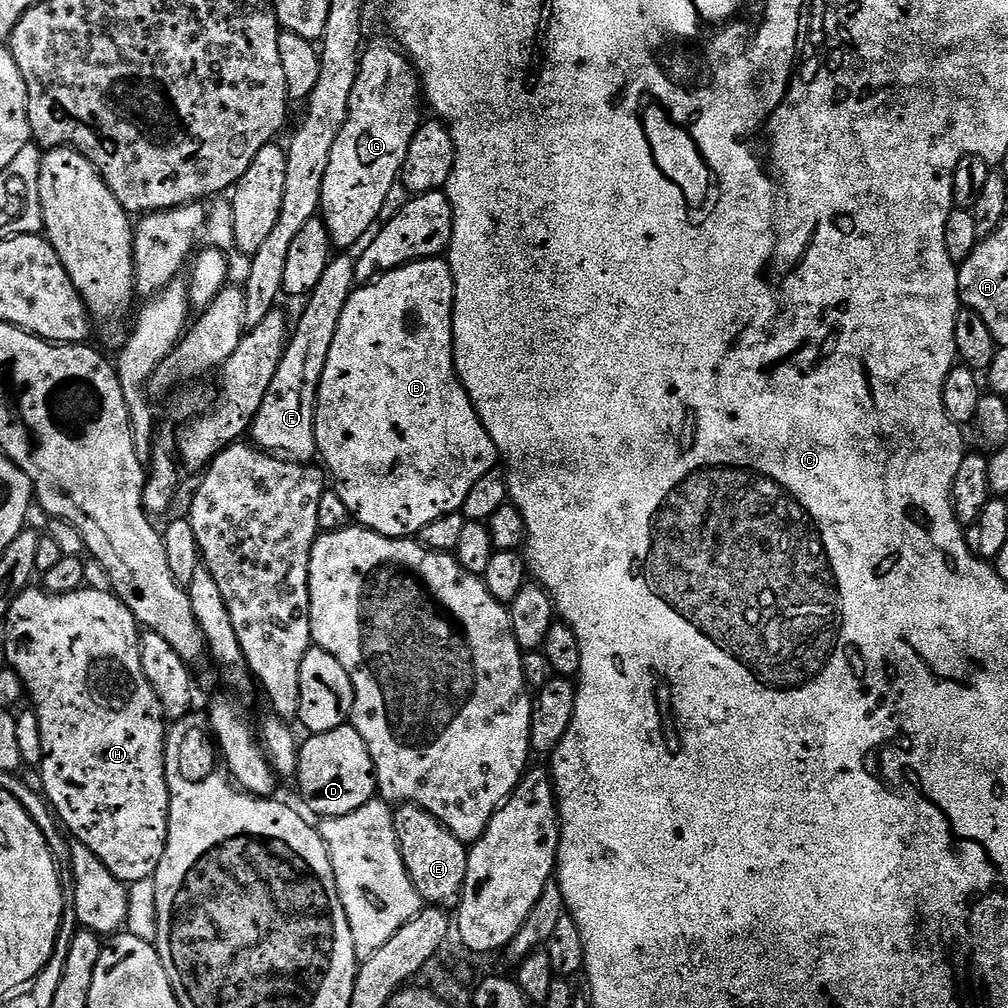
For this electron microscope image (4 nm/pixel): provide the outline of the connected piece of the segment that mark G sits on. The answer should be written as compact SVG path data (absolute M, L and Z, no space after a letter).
M376 40L367 45L350 94L348 117L322 178L319 215L337 249L352 250L348 248L359 245L373 231L372 223L381 219L380 211L400 179L406 150L421 126L420 104L422 108L420 78L407 55L392 42Z

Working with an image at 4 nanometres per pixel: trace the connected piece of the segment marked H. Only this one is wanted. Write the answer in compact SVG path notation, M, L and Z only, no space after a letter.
M29 586L25 592L18 594L18 598L10 606L8 611L7 620L3 621L2 628L4 628L4 636L2 636L2 643L6 646L6 661L10 665L11 671L14 671L20 676L20 683L23 691L32 699L31 707L34 709L36 717L38 718L38 726L42 730L42 754L44 757L39 762L38 771L40 771L40 780L44 783L44 792L48 795L48 800L52 803L54 811L60 815L60 820L69 828L70 831L76 835L75 839L79 843L86 845L97 858L100 859L106 866L106 870L110 870L110 874L114 874L120 880L124 881L125 885L132 885L139 880L153 879L158 870L158 866L162 862L162 854L166 850L166 838L168 837L168 783L166 782L166 770L164 769L164 742L166 739L166 721L164 719L164 711L160 708L158 702L158 694L154 694L154 690L150 686L150 682L146 678L146 674L142 670L142 658L140 657L140 637L142 635L141 629L136 623L134 614L130 614L130 610L125 604L119 600L115 592L111 590L105 590L103 592L100 588L91 588L91 586L85 586L79 588L77 592L71 592L70 594L54 594L53 592L45 592L43 587Z

